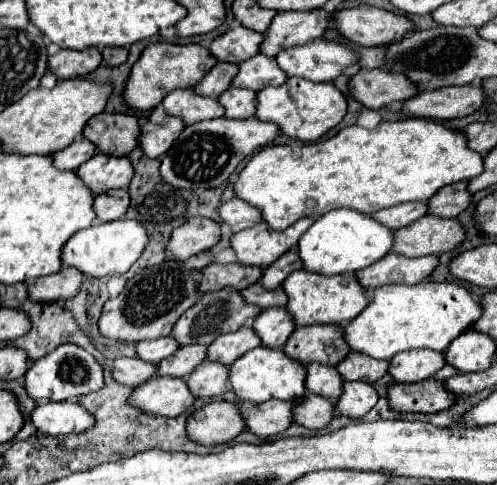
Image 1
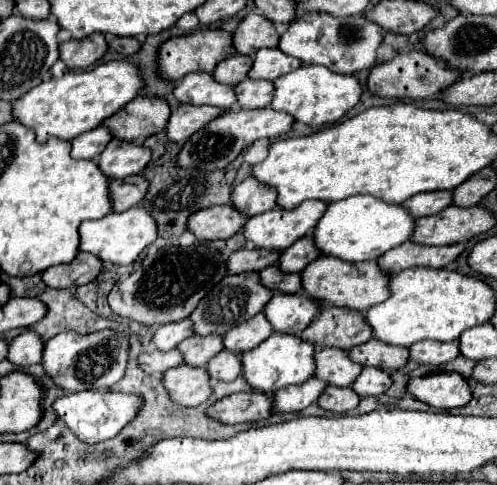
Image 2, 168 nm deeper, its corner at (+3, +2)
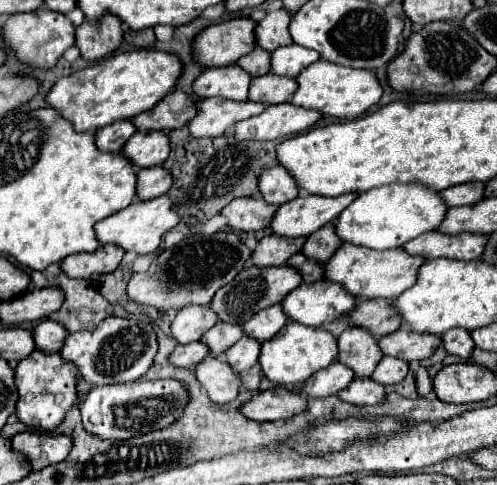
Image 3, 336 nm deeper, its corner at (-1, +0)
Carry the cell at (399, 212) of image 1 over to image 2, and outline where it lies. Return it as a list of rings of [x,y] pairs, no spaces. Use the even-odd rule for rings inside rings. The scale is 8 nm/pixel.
[[[438,190],[438,192],[416,194],[404,202],[404,208],[416,218],[438,214],[440,210],[444,210],[446,206],[450,206],[454,202],[452,194],[454,194],[454,190]]]

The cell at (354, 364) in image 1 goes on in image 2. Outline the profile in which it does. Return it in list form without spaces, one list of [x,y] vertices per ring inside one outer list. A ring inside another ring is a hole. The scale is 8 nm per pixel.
[[[372,338],[356,348],[350,350],[350,358],[356,360],[362,366],[378,366],[378,368],[388,368],[388,372],[398,370],[406,366],[408,358],[408,348],[402,346],[384,346],[378,338]]]

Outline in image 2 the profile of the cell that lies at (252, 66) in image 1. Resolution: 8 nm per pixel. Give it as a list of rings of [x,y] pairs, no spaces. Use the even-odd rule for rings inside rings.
[[[264,48],[258,50],[254,56],[254,66],[248,72],[248,78],[254,80],[276,80],[296,68],[300,68],[302,62],[298,62],[298,58],[290,58],[288,54],[282,54],[282,50],[278,48]]]

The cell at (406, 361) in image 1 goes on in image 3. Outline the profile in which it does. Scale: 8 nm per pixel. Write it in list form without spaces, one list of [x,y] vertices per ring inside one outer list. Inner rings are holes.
[[[452,328],[452,332],[444,332],[442,338],[442,348],[450,356],[460,356],[460,358],[470,358],[474,344],[470,338],[470,332],[464,332],[460,328]]]

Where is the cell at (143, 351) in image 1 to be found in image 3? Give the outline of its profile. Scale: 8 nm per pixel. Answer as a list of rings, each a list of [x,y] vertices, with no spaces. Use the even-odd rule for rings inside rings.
[[[208,306],[182,308],[170,324],[170,336],[178,344],[190,344],[216,324],[216,314]]]

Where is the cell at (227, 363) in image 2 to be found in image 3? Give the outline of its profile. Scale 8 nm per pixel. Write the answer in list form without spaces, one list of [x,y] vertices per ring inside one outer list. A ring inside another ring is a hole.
[[[242,336],[242,340],[238,340],[228,352],[226,352],[226,362],[232,366],[234,372],[242,374],[244,370],[252,368],[258,360],[258,352],[260,352],[260,342]]]

